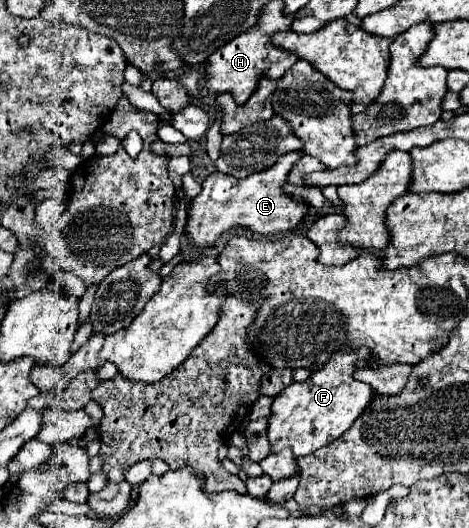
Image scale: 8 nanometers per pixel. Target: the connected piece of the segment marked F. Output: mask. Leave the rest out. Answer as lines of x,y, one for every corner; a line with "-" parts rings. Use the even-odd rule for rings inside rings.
337,352
321,370
315,370
305,382
295,382
281,394
277,394
267,428
271,450
281,452
283,448
291,448
295,456
307,456
341,438
351,428
355,418
359,418
359,414
363,414
363,410
375,398
371,386
355,380
353,372
353,356

